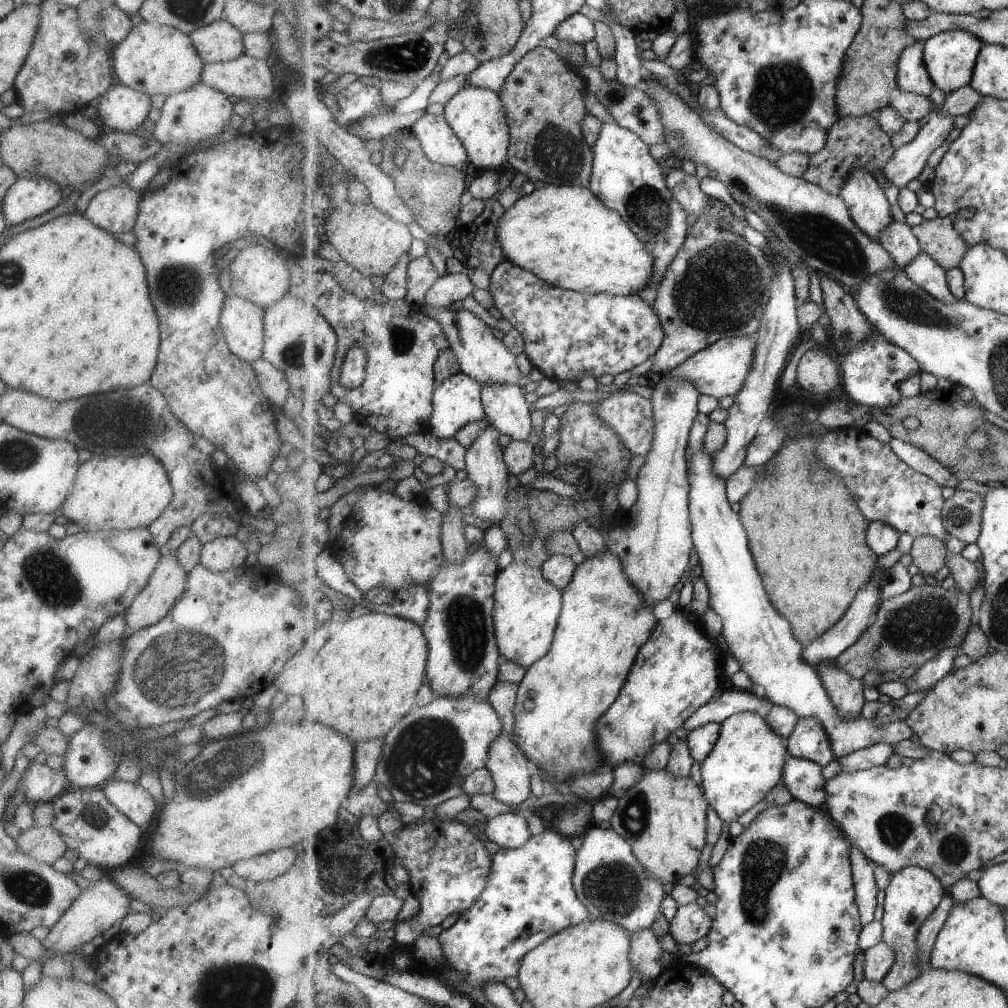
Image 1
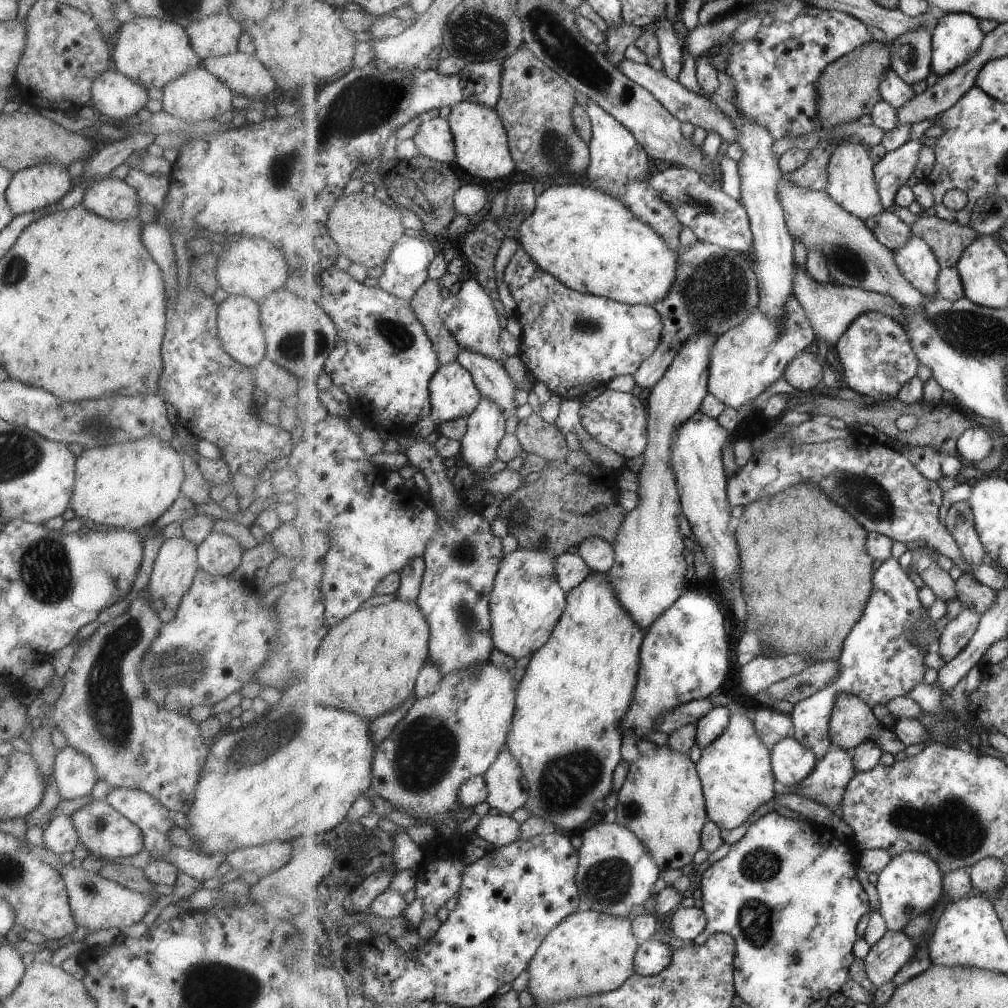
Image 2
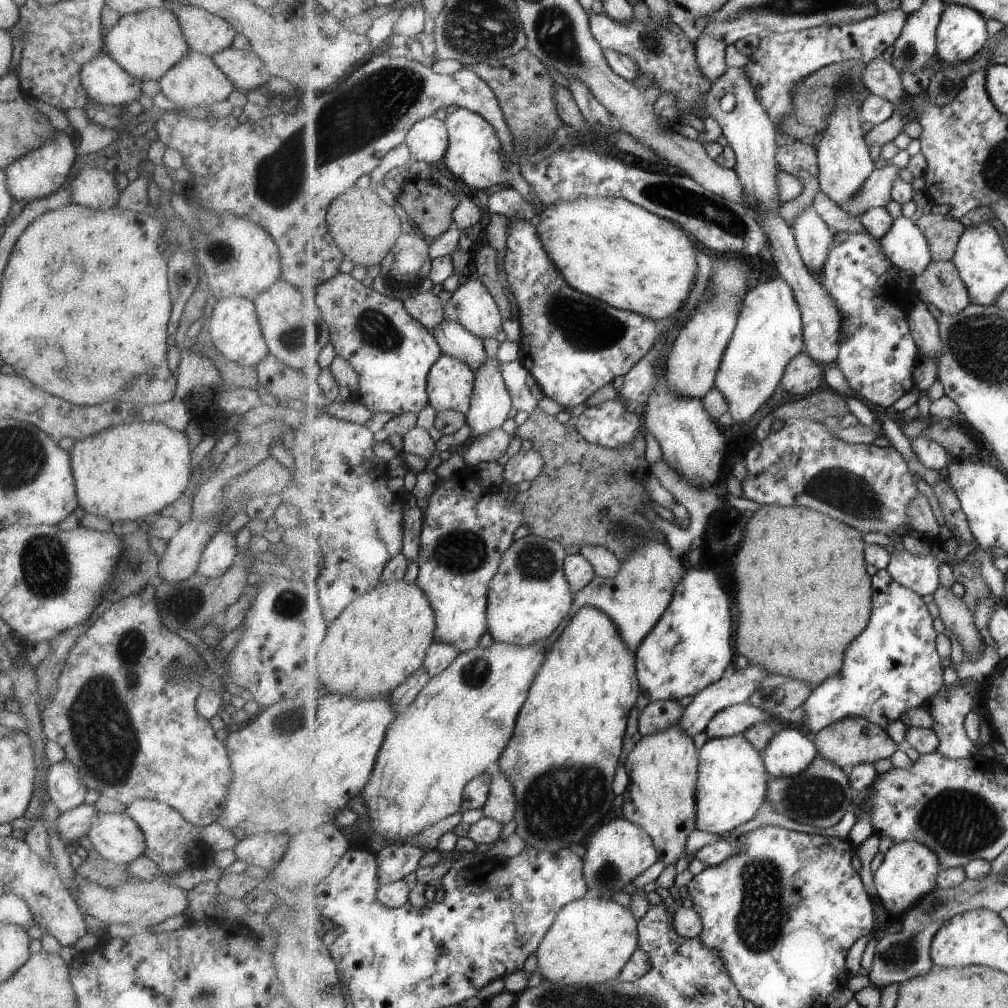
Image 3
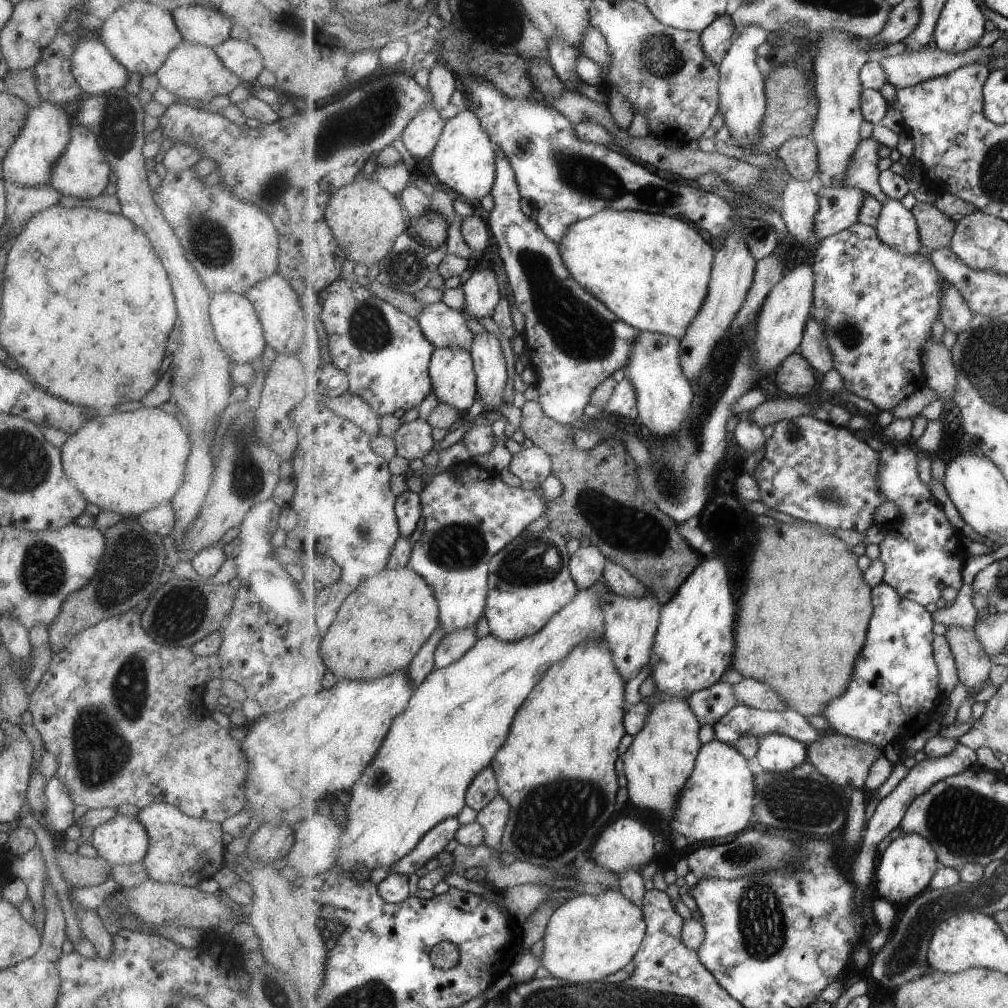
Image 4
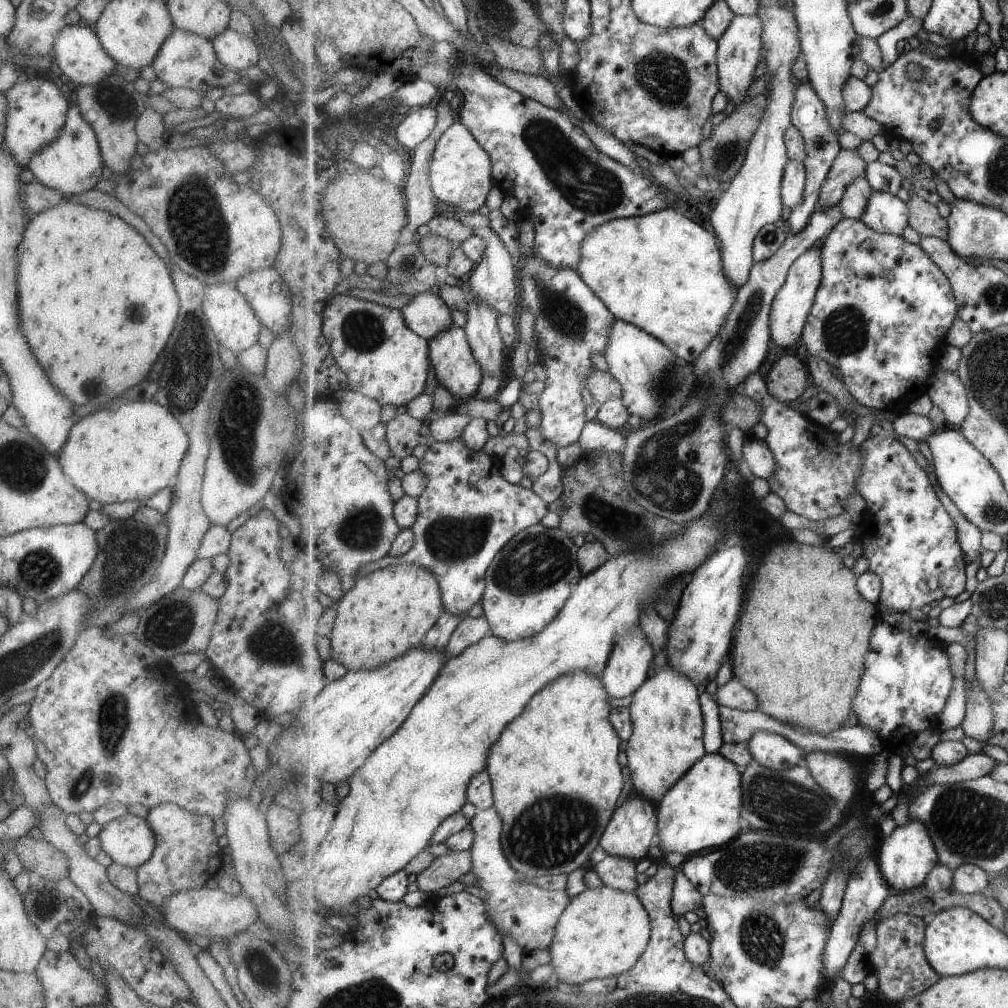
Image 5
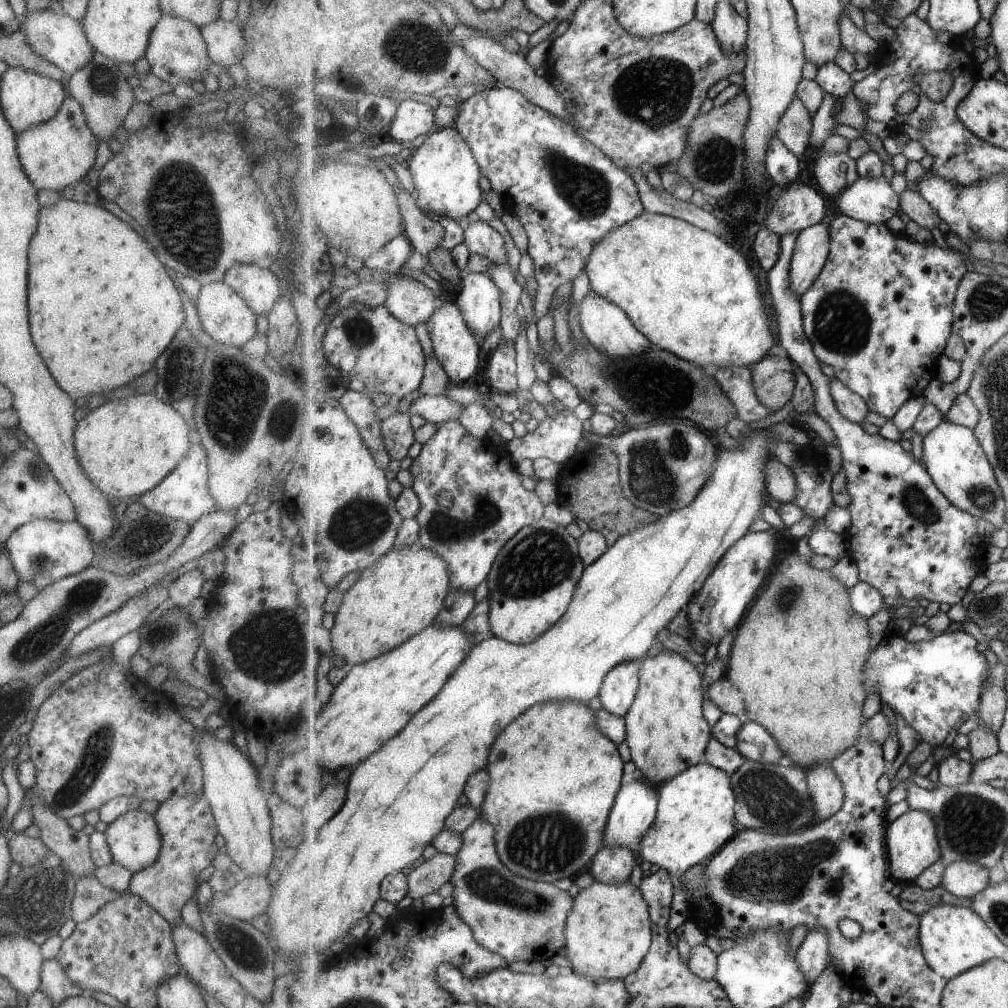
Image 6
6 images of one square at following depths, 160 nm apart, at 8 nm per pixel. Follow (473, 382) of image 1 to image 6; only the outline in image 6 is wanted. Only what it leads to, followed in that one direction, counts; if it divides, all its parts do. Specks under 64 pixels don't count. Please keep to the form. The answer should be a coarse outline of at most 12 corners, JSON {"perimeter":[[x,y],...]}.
{"perimeter":[[457,302],[427,323],[434,356],[452,383],[479,370],[481,342]]}

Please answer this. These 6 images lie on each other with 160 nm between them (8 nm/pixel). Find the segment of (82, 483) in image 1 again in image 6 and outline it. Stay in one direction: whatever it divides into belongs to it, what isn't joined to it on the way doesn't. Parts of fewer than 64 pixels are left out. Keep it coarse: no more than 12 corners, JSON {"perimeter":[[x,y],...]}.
{"perimeter":[[153,392],[76,422],[81,470],[108,500],[151,490],[191,446]]}

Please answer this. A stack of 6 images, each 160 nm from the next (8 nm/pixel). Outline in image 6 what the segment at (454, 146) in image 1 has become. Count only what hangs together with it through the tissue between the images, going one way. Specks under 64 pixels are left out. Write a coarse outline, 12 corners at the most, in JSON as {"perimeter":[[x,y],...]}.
{"perimeter":[[403,100],[387,130],[415,145],[435,126],[435,110]]}

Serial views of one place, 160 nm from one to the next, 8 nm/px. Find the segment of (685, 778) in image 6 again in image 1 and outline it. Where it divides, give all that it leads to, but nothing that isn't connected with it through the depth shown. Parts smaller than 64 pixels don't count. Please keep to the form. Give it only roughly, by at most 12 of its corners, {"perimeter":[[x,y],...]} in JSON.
{"perimeter":[[753,711],[722,725],[702,762],[729,824],[784,778],[788,739]]}

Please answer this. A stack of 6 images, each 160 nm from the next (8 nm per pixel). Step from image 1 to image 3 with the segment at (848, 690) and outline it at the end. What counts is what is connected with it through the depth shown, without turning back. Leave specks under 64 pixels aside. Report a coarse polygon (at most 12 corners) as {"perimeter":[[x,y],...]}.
{"perimeter":[[863,717],[826,726],[819,756],[844,769],[889,758],[904,747]]}

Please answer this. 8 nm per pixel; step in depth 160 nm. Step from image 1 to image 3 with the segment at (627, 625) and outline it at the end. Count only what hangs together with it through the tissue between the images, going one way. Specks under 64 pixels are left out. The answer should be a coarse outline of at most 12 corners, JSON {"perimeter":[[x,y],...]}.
{"perimeter":[[596,606],[550,644],[498,760],[516,834],[585,845],[615,800],[636,652]]}

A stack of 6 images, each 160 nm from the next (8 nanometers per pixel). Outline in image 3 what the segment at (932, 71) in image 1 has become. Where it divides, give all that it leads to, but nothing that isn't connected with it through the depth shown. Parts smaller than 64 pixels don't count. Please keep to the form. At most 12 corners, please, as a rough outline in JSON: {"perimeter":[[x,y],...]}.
{"perimeter":[[947,4],[937,58],[969,61],[991,38],[973,7]]}

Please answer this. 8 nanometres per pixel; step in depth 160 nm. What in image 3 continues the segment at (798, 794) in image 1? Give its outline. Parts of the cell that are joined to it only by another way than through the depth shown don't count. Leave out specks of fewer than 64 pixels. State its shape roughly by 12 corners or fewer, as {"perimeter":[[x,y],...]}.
{"perimeter":[[782,729],[762,751],[772,778],[801,774],[815,742]]}

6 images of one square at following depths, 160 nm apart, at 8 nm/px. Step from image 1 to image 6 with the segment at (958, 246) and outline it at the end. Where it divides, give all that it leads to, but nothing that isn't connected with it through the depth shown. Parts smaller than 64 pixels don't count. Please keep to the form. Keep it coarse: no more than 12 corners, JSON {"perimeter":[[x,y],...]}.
{"perimeter":[[921,193],[900,194],[901,214],[937,233],[942,218]]}

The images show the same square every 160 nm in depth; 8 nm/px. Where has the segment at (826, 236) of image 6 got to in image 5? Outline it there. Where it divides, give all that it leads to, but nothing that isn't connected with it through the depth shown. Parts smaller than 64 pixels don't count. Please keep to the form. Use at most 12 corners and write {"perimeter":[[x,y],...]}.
{"perimeter":[[821,248],[791,266],[773,301],[771,339],[801,343],[821,286]]}

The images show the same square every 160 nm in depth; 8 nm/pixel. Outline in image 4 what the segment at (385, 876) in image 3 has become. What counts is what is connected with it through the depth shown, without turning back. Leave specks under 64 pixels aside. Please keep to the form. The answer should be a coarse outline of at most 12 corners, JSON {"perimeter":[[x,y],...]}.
{"perimeter":[[458,816],[440,822],[389,873],[415,874],[456,838]]}

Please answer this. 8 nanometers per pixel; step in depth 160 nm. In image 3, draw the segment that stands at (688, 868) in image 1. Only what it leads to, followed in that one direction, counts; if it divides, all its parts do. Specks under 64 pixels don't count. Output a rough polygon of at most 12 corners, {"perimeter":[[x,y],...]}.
{"perimeter":[[678,723],[627,756],[623,818],[666,865],[697,829],[700,750]]}

